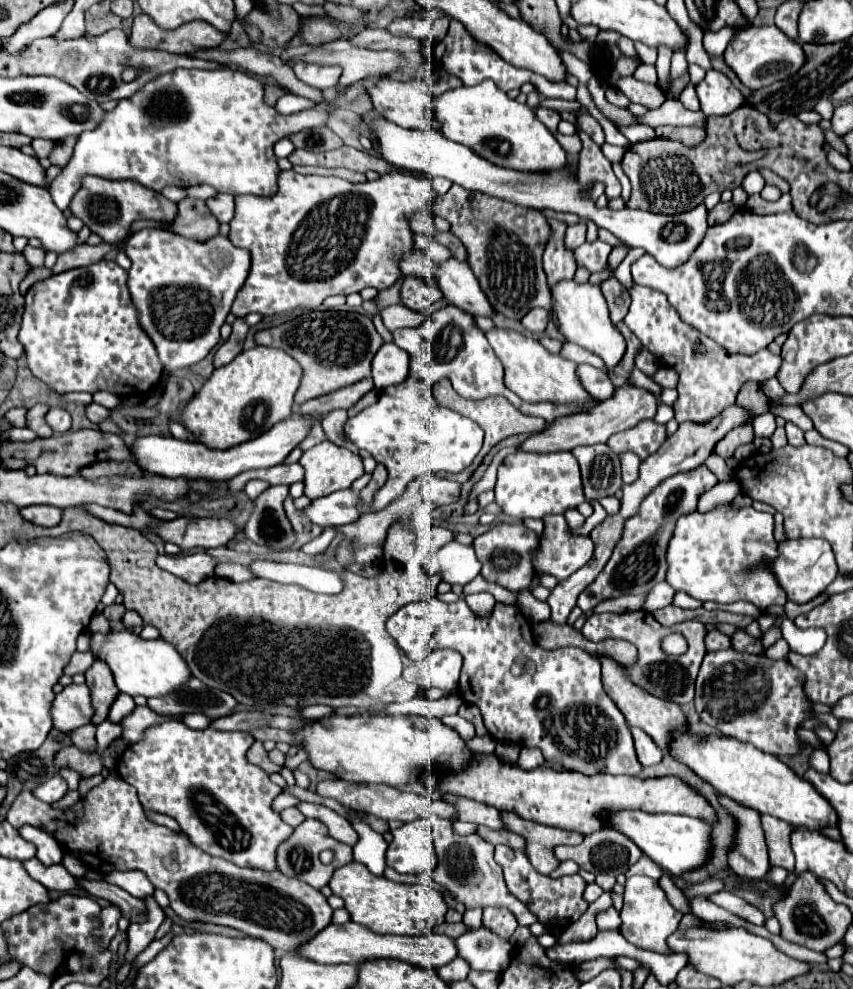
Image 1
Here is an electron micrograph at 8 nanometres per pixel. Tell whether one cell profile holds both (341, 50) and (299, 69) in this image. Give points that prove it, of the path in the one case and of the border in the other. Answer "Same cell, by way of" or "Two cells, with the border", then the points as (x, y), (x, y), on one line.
Two cells, with the border (293, 67), (298, 62), (326, 66), (339, 66), (341, 68), (339, 86)

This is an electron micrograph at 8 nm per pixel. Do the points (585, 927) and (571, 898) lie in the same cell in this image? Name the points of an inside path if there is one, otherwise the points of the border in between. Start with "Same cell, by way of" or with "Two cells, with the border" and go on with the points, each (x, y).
Two cells, with the border (552, 930), (569, 926), (571, 923), (579, 920), (580, 916), (588, 909), (589, 904)

